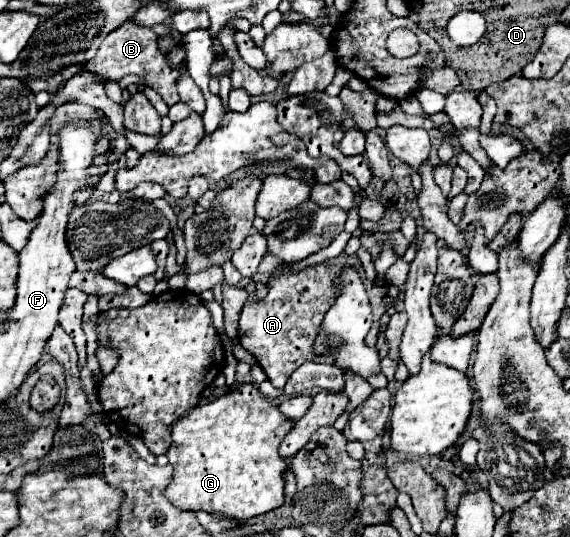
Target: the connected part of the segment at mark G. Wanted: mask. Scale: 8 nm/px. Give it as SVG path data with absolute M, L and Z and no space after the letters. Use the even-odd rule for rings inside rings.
M251 382L241 384L239 390L227 392L205 406L193 408L193 412L173 424L173 442L167 450L169 464L173 464L173 480L169 482L169 488L165 488L165 496L181 510L205 510L209 514L221 514L233 520L249 520L281 506L285 502L283 472L287 470L287 464L279 456L277 448L291 426L293 422L281 416L277 406L267 402Z

